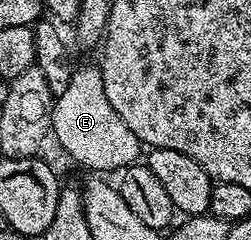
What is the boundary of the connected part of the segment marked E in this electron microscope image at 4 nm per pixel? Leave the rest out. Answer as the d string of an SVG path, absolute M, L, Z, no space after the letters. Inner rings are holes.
M95 64L84 65L79 69L79 67L73 68L72 78L69 81L69 87L66 88L66 91L63 92L62 96L55 98L53 107L52 107L52 127L50 130L51 136L56 137L56 141L77 161L80 165L85 165L86 168L92 169L88 171L95 171L100 175L109 175L117 169L117 171L123 171L128 168L130 165L137 164L138 158L136 157L139 153L142 153L142 146L139 139L134 135L134 131L130 131L130 127L126 127L126 123L122 123L122 115L118 115L118 111L114 111L114 107L110 107L110 99L106 99L106 87L102 83L102 75L100 74L99 68Z

